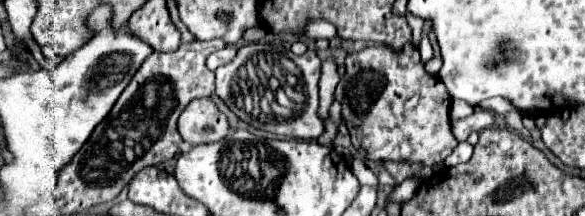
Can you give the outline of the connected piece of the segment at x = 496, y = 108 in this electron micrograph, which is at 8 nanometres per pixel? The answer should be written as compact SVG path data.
M490 98L490 100L486 100L486 102L480 102L478 108L482 108L482 110L492 110L492 112L496 112L496 114L506 114L506 112L514 110L514 106L510 106L510 102L504 100L504 98Z

